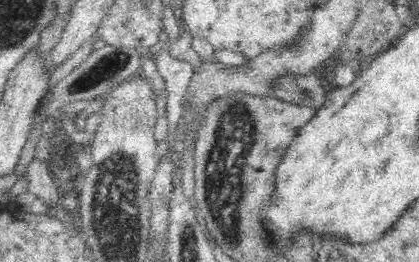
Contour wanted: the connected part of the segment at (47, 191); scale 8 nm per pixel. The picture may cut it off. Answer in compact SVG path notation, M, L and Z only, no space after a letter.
M34 158L25 169L25 177L28 179L28 191L43 199L48 207L61 203L62 197L59 189L52 182L49 160L40 161Z

